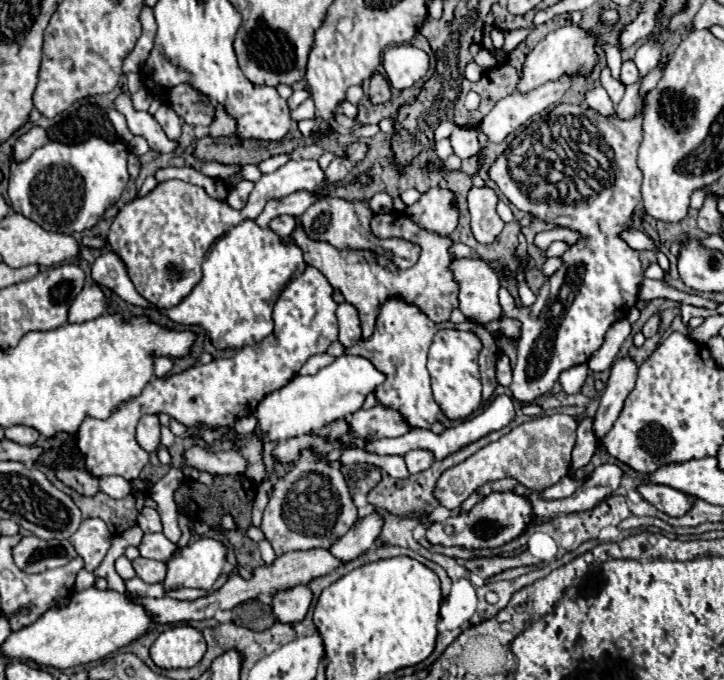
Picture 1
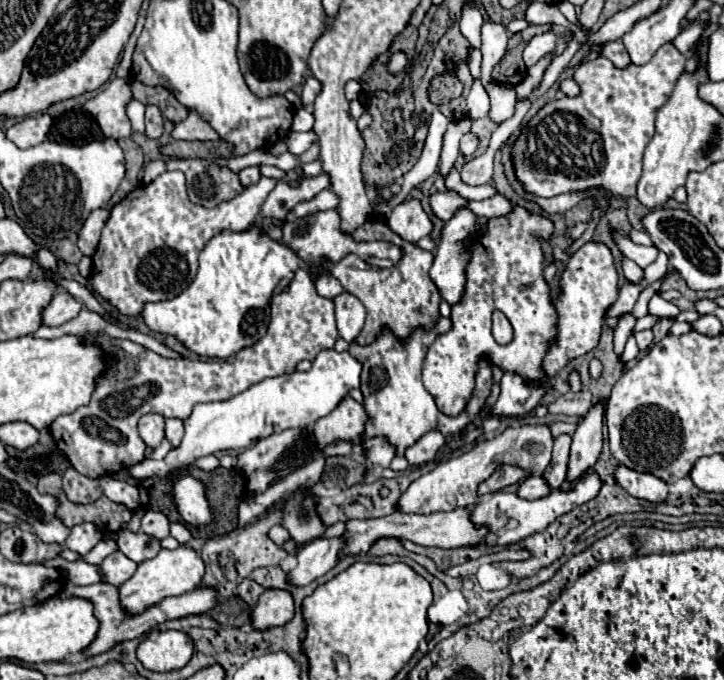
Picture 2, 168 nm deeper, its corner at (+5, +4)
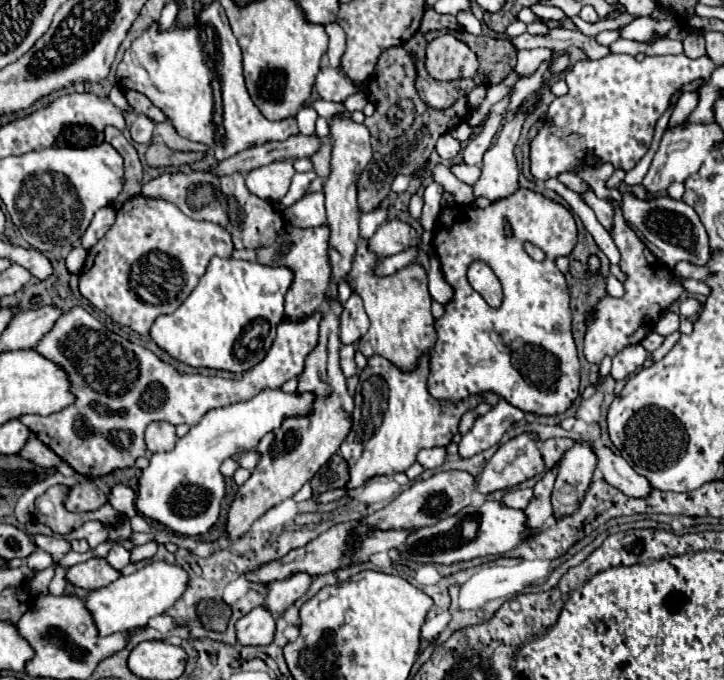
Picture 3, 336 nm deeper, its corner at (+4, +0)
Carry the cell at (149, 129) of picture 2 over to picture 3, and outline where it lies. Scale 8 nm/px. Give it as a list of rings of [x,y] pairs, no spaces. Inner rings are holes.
[[[134,116],[132,118],[132,124],[130,124],[130,136],[134,142],[142,142],[142,144],[148,144],[150,138],[152,138],[152,132],[154,132],[154,122],[148,120],[146,116]]]

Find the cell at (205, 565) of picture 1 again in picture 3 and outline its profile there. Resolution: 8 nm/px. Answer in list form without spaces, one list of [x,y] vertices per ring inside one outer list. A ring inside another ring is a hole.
[[[150,562],[130,576],[120,576],[112,584],[88,592],[84,604],[88,612],[92,612],[92,620],[96,620],[96,630],[100,632],[100,636],[108,636],[114,632],[130,632],[146,626],[150,618],[164,614],[182,596],[186,584],[188,574],[180,566],[166,562]]]

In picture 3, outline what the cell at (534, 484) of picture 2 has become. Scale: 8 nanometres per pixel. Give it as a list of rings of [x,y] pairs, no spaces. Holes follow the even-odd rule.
[[[526,488],[526,490],[514,490],[514,492],[508,492],[502,496],[500,504],[508,506],[508,508],[516,508],[516,510],[524,510],[528,506],[532,498],[532,488]]]

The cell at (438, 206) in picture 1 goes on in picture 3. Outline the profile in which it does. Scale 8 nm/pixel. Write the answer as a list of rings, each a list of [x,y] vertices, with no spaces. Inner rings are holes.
[[[388,220],[368,240],[368,248],[382,260],[386,256],[398,254],[406,246],[414,246],[416,242],[418,242],[418,236],[410,224],[402,220]]]

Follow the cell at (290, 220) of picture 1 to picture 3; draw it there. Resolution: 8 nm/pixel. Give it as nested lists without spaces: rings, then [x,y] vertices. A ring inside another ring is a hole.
[[[310,192],[294,206],[286,208],[284,218],[296,228],[312,228],[326,224],[326,210],[324,210],[324,192]]]

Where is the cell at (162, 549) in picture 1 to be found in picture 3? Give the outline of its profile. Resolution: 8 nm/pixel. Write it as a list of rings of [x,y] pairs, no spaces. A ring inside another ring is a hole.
[[[112,546],[110,552],[108,552],[108,556],[106,556],[106,562],[108,562],[112,568],[122,570],[122,568],[128,566],[128,562],[130,562],[130,552],[124,550],[122,546]]]

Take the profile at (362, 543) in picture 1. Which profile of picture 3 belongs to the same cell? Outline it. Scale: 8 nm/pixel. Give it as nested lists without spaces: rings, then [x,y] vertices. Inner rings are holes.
[[[298,572],[292,574],[288,580],[280,580],[280,582],[272,582],[268,586],[268,594],[266,594],[266,602],[264,606],[274,614],[274,616],[282,616],[310,586],[312,576]]]

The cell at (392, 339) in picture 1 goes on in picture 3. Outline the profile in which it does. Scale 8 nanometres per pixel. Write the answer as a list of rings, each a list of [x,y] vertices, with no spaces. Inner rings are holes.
[[[382,356],[368,358],[368,366],[360,374],[358,412],[352,412],[352,430],[340,446],[342,458],[348,462],[350,480],[346,490],[360,488],[374,476],[394,476],[406,472],[422,448],[446,446],[458,432],[458,422],[466,410],[476,408],[482,396],[462,402],[444,402],[430,396],[426,378],[430,372],[430,356],[422,356],[414,372],[402,372]]]

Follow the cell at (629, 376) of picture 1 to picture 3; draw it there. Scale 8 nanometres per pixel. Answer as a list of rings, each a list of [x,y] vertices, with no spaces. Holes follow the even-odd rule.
[[[574,444],[560,460],[558,464],[558,476],[556,476],[556,484],[552,490],[552,508],[554,508],[554,516],[556,518],[564,518],[570,516],[582,502],[590,482],[592,482],[592,474],[596,468],[596,454],[590,450],[590,444]]]

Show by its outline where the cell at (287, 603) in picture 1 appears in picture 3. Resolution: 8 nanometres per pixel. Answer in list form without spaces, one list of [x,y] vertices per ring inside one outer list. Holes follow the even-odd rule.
[[[258,606],[236,622],[236,638],[242,646],[266,646],[274,640],[276,618],[268,608]]]

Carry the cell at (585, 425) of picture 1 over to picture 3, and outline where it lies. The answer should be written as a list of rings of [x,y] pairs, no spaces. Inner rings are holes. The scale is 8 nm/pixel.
[[[552,468],[550,472],[544,474],[544,478],[534,486],[534,496],[528,504],[528,508],[524,510],[524,514],[528,516],[528,528],[532,528],[532,534],[540,532],[544,522],[552,516],[552,504],[550,504],[550,496],[552,496],[552,486],[556,480],[556,468]]]

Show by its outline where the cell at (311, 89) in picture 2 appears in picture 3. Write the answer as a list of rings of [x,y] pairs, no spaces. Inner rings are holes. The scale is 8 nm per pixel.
[[[322,68],[316,76],[316,90],[324,100],[344,102],[350,94],[358,92],[356,86],[334,68]]]

